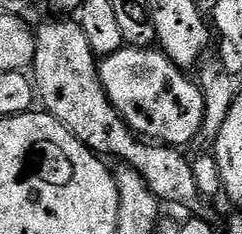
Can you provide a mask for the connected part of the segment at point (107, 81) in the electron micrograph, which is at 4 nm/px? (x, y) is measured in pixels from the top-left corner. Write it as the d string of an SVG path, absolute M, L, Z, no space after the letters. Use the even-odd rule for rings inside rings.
M123 48L101 59L98 79L110 103L135 134L163 146L186 148L202 133L205 96L201 85L158 48Z

